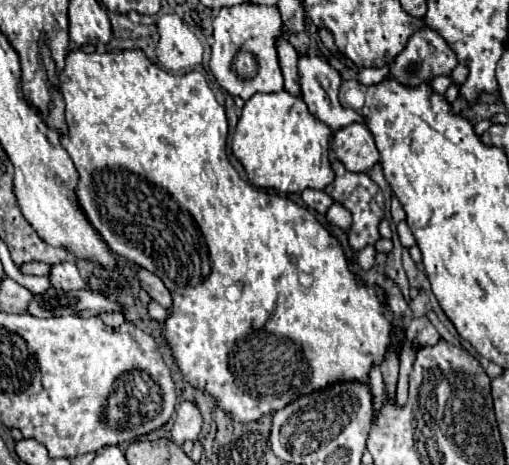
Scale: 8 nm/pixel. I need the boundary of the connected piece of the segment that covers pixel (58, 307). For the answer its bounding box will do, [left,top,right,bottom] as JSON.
[28,289,120,317]

